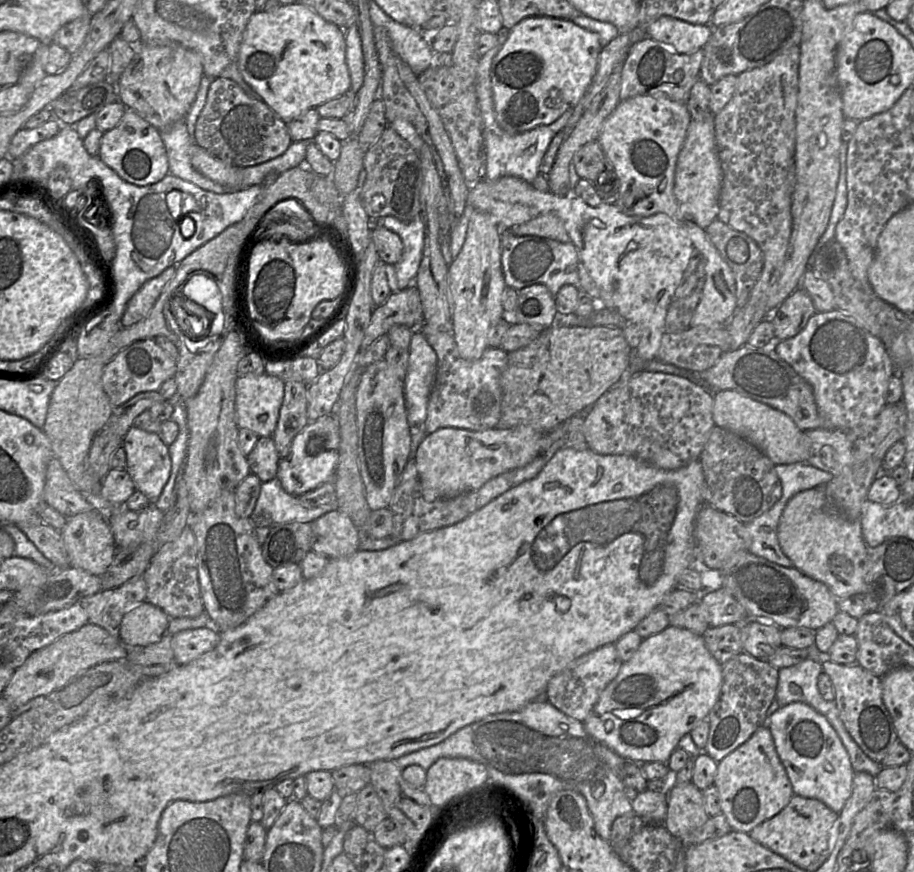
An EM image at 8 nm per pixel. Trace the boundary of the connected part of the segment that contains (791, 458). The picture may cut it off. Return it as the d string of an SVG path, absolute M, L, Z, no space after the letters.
M720 390L714 393L714 423L751 442L775 465L807 462L809 451L804 431L785 413L769 405L744 396L735 390Z

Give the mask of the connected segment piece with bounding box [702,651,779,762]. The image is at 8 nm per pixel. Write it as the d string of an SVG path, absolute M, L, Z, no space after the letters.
M743 651L722 665L722 675L720 697L708 715L710 731L702 751L716 762L745 743L759 727L767 725L767 710L776 699L779 669Z

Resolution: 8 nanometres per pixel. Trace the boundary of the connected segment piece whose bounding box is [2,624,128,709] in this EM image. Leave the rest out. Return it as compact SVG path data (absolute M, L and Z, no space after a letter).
M94 624L84 625L74 632L59 637L48 646L33 652L14 671L2 692L2 696L13 709L17 709L35 697L50 694L77 674L95 665L111 660L125 661L127 649L120 639L115 639L102 627Z

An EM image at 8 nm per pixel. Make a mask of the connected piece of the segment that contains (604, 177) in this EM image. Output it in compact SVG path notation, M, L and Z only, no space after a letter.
M604 159L604 170L595 181L580 178L573 188L573 194L587 204L615 203L619 193L619 179L609 159Z

